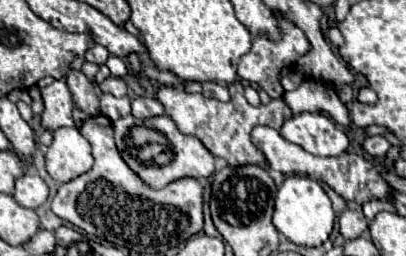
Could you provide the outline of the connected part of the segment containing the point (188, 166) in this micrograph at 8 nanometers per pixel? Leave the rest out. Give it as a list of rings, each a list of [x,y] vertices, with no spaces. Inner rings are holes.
[[[124,116],[114,122],[116,146],[126,164],[152,188],[162,188],[178,178],[208,178],[214,172],[214,156],[196,136],[182,134],[168,116],[154,116],[138,120]]]

